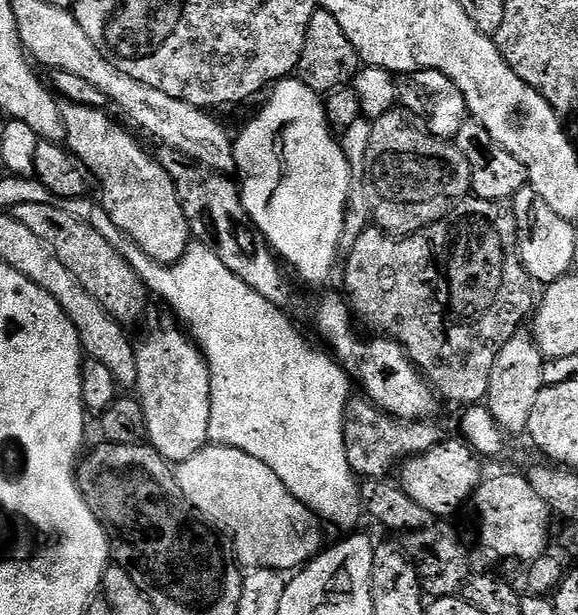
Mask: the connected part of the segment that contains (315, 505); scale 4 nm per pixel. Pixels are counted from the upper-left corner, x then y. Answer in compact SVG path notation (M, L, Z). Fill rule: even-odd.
M94 205L88 214L88 222L92 229L96 229L96 233L100 233L100 237L105 237L108 243L114 249L119 251L121 255L132 265L132 269L136 269L136 273L142 278L143 283L149 292L159 295L172 310L178 314L177 322L188 332L191 339L197 343L202 355L206 359L206 364L210 370L210 420L208 421L208 433L210 434L209 442L220 447L231 447L232 449L240 449L244 453L248 453L250 457L256 457L256 461L264 461L264 465L268 465L268 469L272 469L272 473L276 473L276 477L280 477L280 481L284 481L284 485L305 505L309 511L314 512L323 524L339 527L342 533L350 533L355 530L354 527L361 521L362 515L364 519L364 500L360 490L359 480L356 478L354 470L348 465L348 453L344 445L344 425L346 424L346 406L350 404L352 398L352 380L347 375L346 370L342 368L341 363L334 358L333 354L317 351L304 336L298 332L298 327L292 320L286 316L287 312L283 308L276 306L272 301L268 301L264 297L260 297L260 293L256 293L256 289L252 289L248 285L244 285L244 281L240 281L240 277L236 277L236 273L232 273L232 269L228 269L228 265L224 265L224 261L220 261L220 257L216 257L216 253L207 244L197 241L191 242L189 249L184 253L184 257L175 263L157 263L152 261L152 257L148 257L148 253L144 253L144 249L140 249L123 231L113 223L112 217L108 217L108 213L101 205Z

